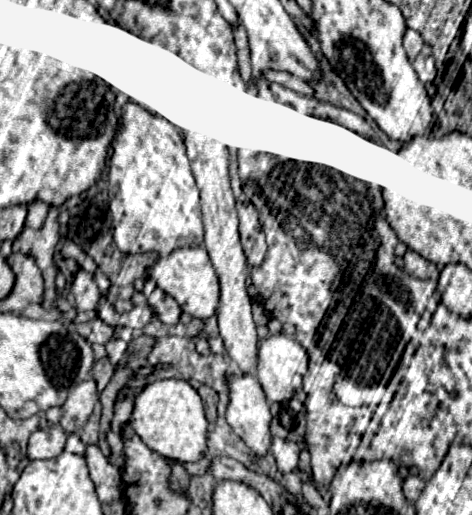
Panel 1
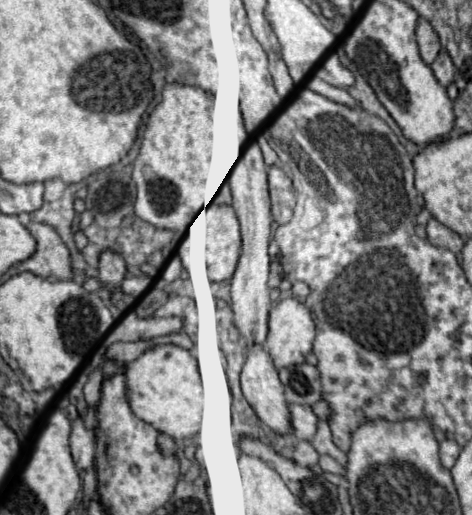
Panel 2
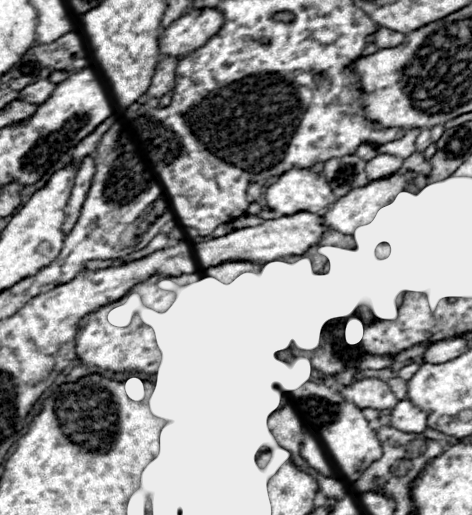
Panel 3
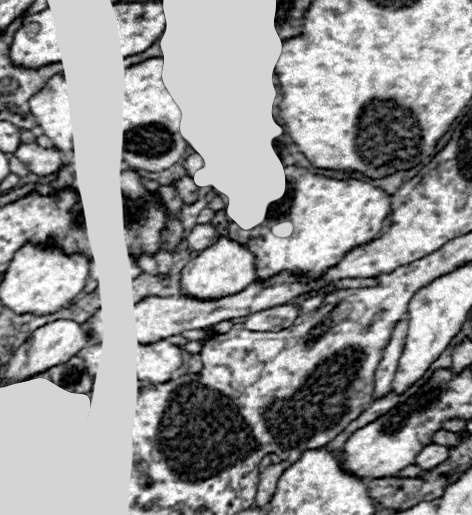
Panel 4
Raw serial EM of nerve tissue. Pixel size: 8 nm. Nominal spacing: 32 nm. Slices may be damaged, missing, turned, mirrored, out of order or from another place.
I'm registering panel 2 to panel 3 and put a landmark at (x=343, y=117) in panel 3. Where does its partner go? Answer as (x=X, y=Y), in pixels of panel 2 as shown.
(x=366, y=393)

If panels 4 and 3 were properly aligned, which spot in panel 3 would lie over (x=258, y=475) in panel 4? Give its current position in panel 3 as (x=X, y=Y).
(x=175, y=86)

